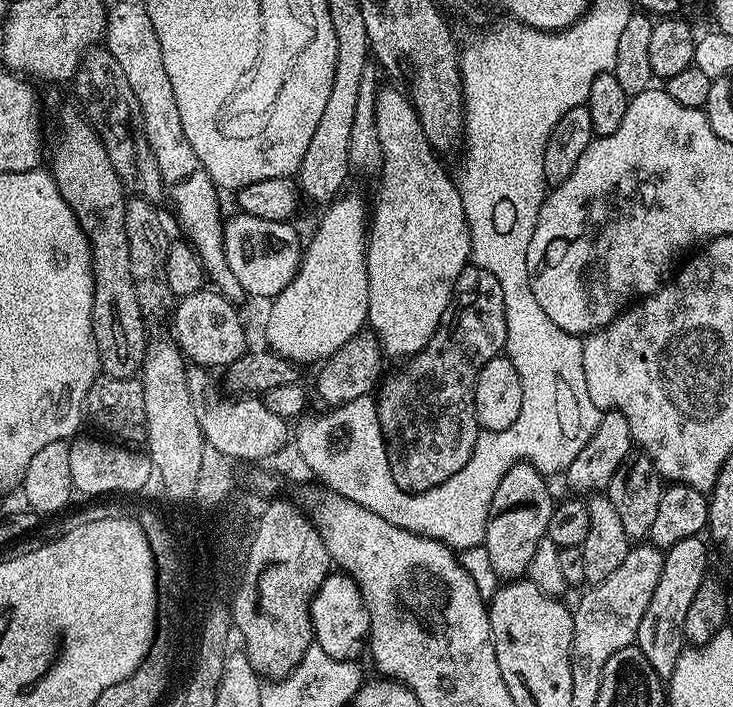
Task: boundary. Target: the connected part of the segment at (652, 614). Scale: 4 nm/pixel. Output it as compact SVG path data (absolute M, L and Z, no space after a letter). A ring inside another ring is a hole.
M691 536L665 551L662 576L638 626L635 645L646 655L646 660L662 680L672 676L674 666L684 651L686 614L702 581L706 578L704 572L708 564L708 552L702 541L701 537Z

